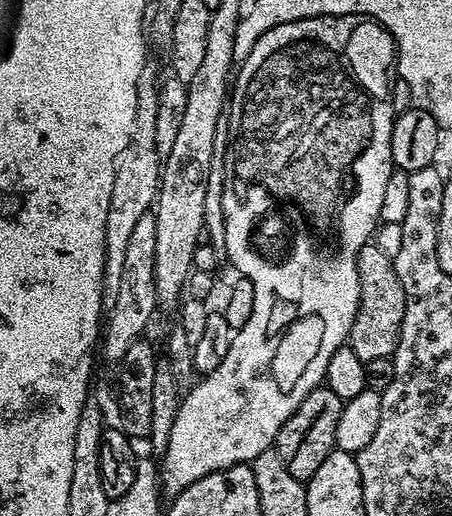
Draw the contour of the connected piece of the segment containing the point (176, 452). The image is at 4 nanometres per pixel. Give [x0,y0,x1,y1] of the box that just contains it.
[159,16,395,498]

